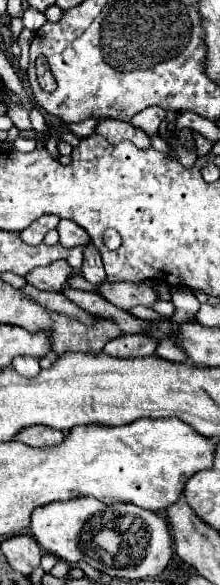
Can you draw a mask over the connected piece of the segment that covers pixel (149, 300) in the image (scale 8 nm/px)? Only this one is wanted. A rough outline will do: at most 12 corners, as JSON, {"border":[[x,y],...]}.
{"border":[[103,282],[101,296],[123,310],[161,300],[145,284]]}

